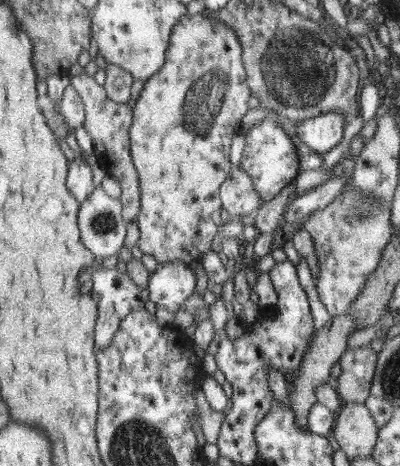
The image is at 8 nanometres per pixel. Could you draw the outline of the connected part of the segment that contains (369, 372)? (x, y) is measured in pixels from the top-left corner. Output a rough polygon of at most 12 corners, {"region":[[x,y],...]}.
{"region":[[369,346],[348,348],[333,381],[340,400],[363,404],[377,364]]}

